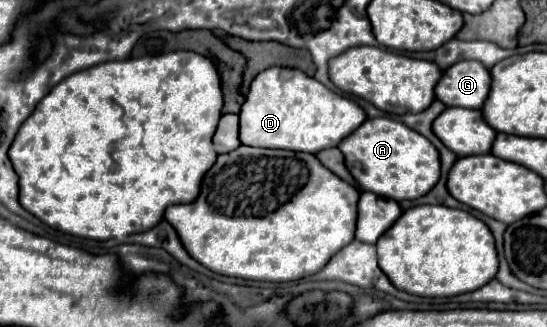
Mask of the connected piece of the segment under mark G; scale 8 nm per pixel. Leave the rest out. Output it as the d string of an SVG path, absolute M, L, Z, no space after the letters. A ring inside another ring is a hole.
M460 61L442 71L436 83L436 99L446 107L480 109L490 91L490 73L482 63Z

